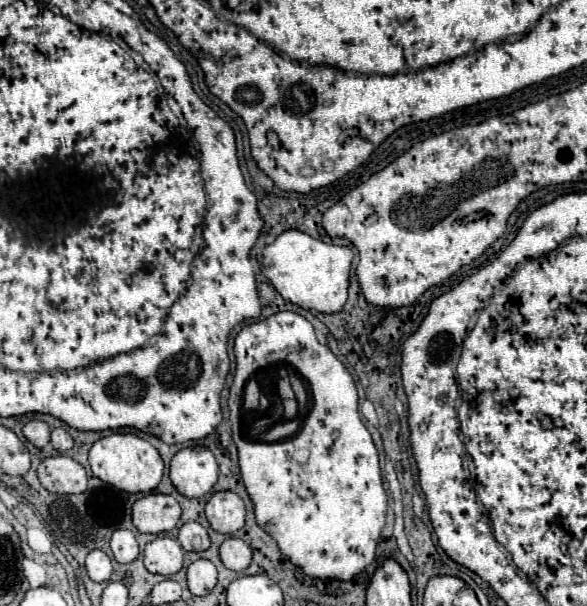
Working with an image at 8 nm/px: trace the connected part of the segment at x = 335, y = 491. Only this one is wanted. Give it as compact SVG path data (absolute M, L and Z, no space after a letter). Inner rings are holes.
M281 311L263 321L245 325L235 337L235 379L231 385L229 407L233 427L239 427L239 399L243 395L243 387L247 375L253 375L257 369L278 361L287 361L309 381L313 407L303 421L303 427L289 439L275 443L259 443L245 441L241 437L235 439L239 451L239 469L245 483L245 489L253 501L257 525L267 531L279 545L281 553L301 571L315 579L341 579L351 581L359 575L373 559L379 543L381 529L385 527L387 515L387 493L381 481L379 455L373 445L371 433L363 425L357 411L357 389L355 381L343 363L331 353L327 345L321 345L315 337L313 325L295 311Z

